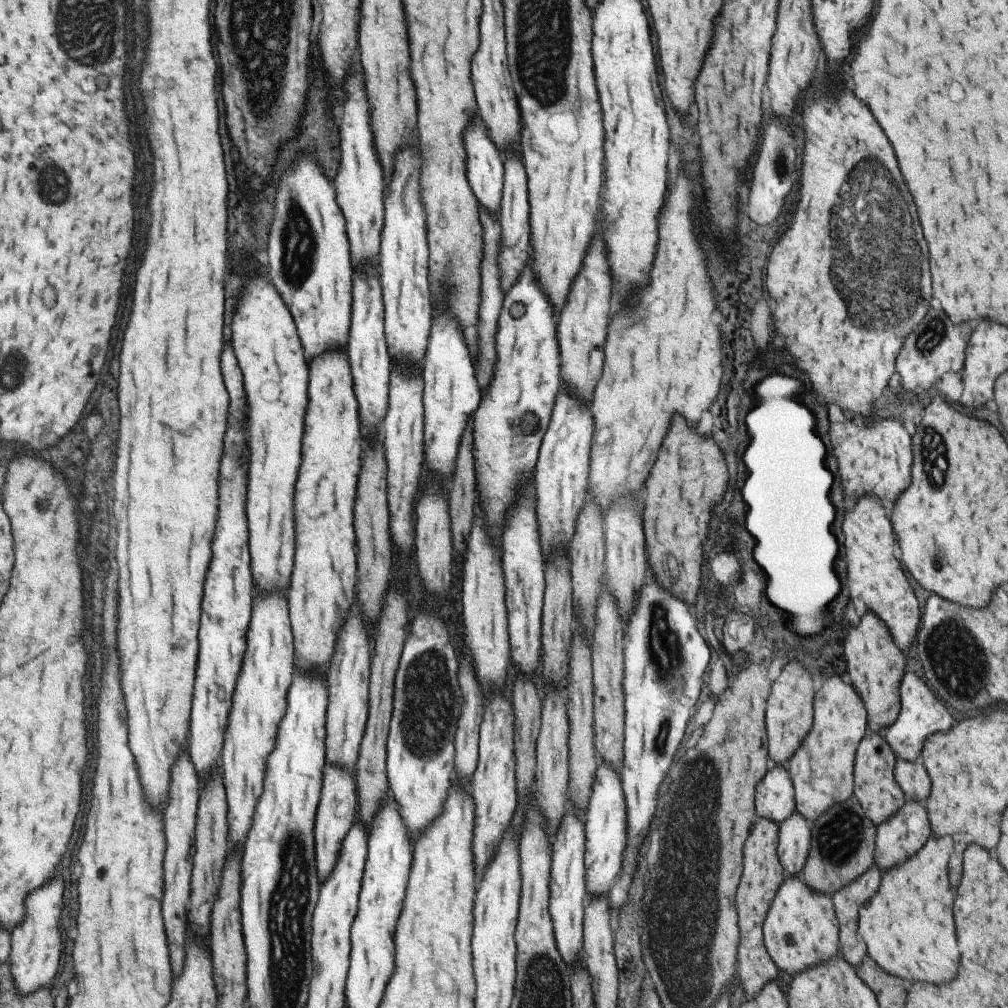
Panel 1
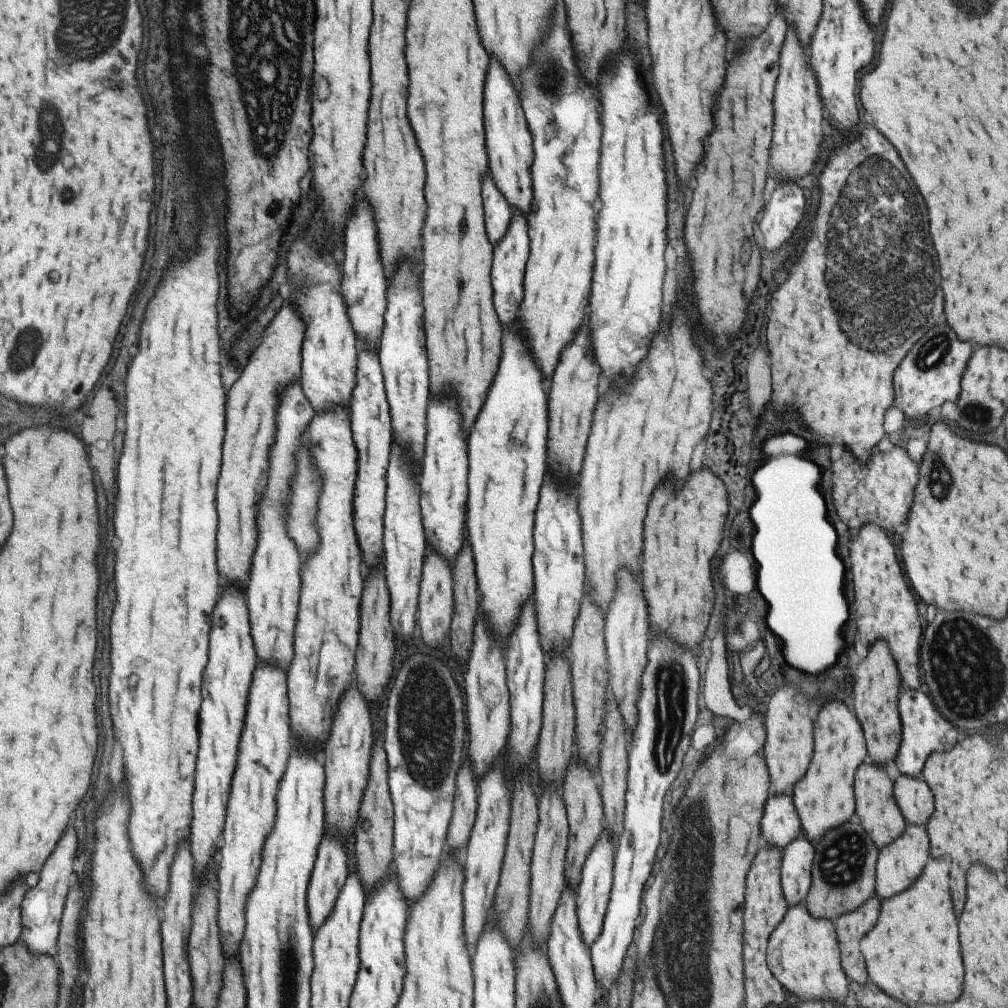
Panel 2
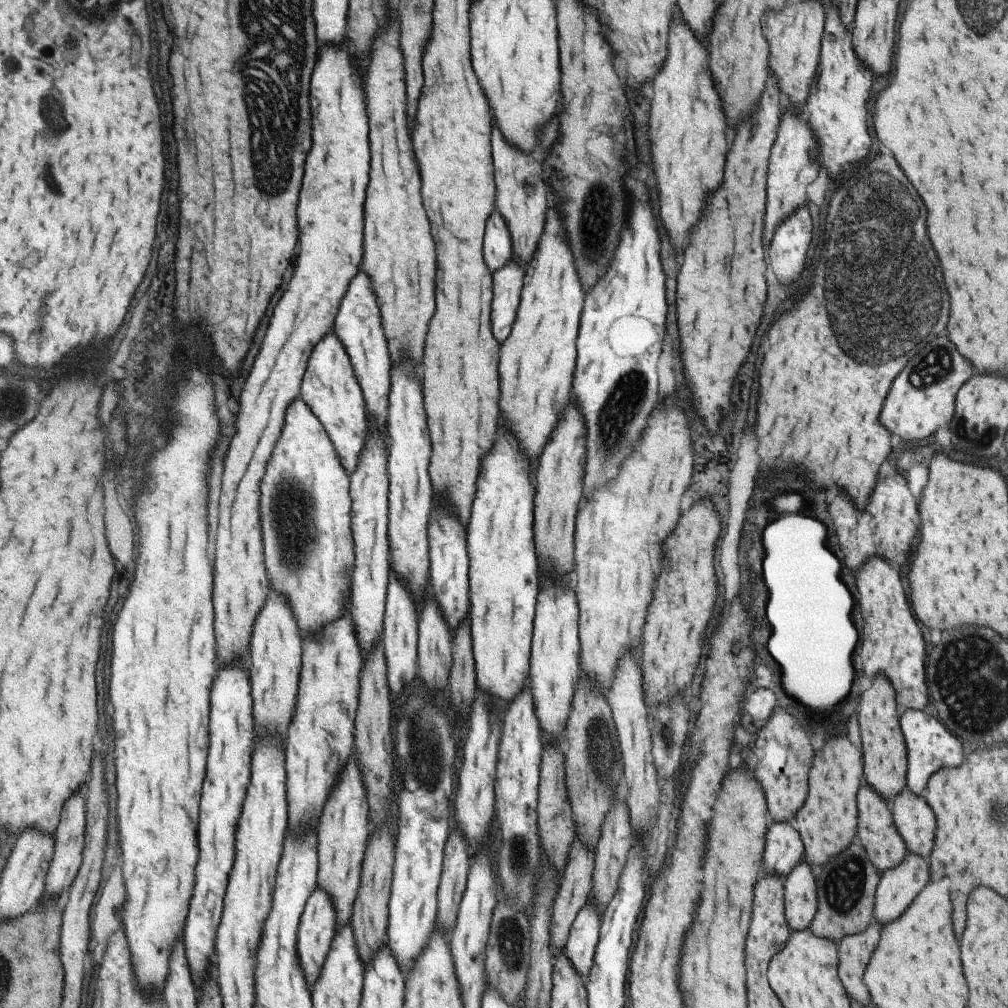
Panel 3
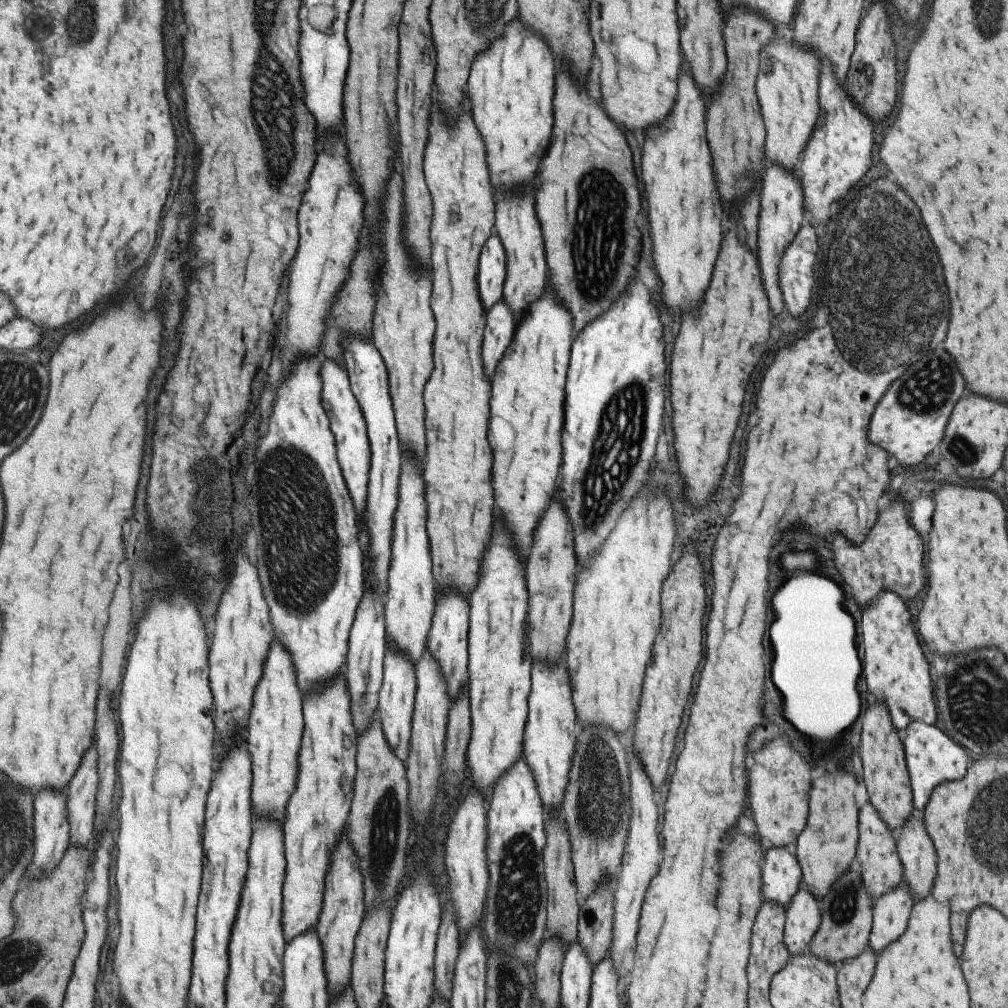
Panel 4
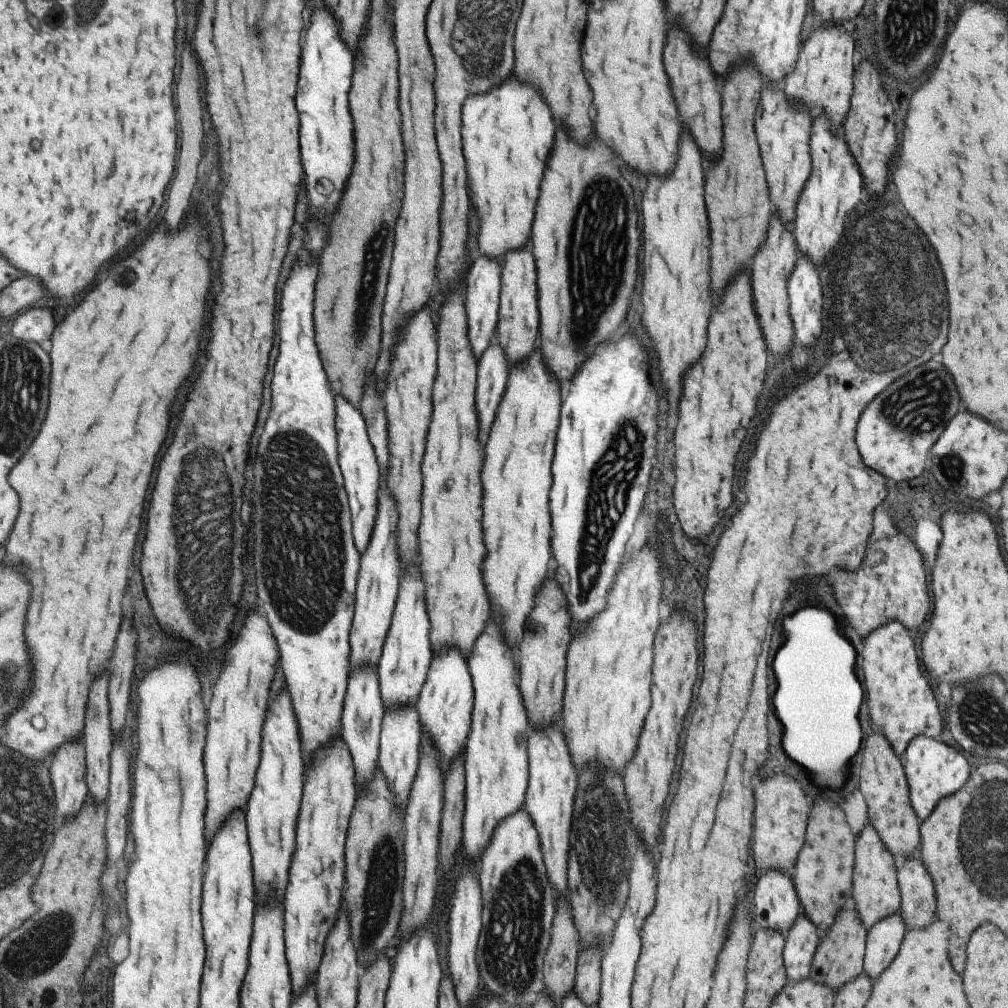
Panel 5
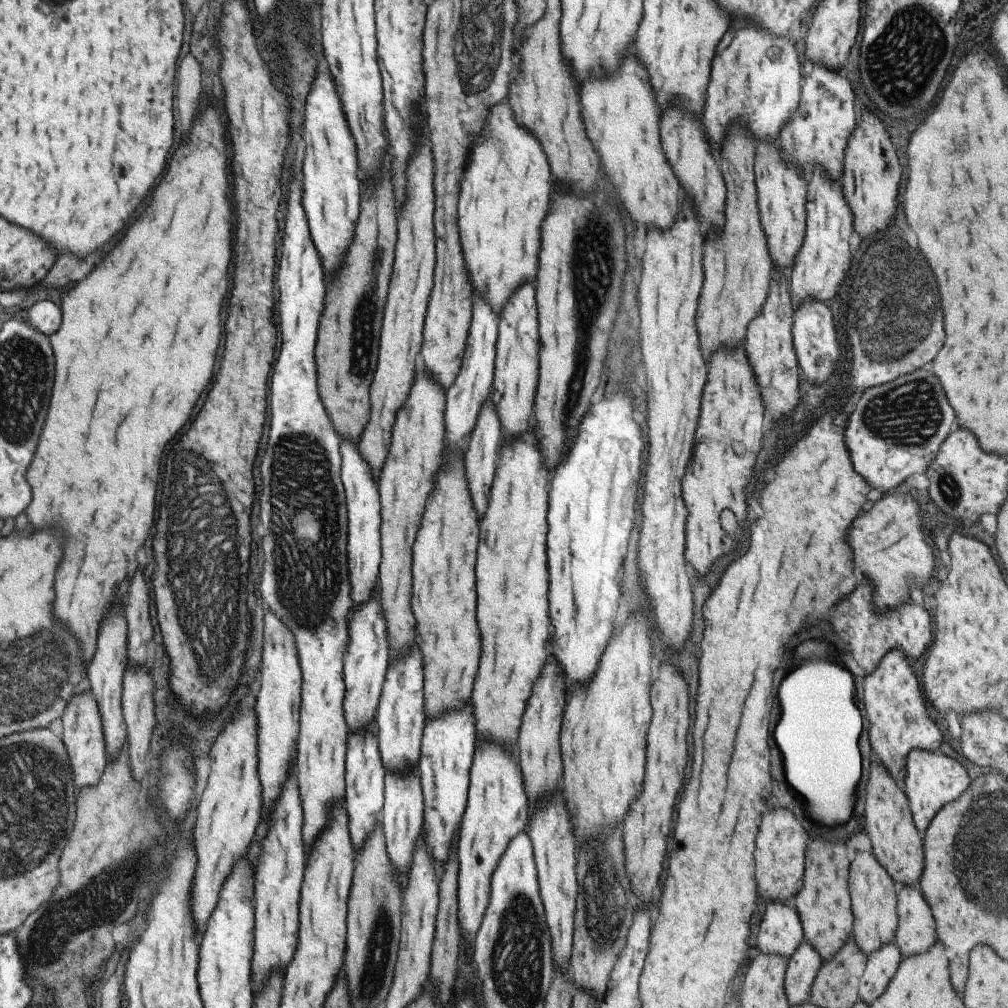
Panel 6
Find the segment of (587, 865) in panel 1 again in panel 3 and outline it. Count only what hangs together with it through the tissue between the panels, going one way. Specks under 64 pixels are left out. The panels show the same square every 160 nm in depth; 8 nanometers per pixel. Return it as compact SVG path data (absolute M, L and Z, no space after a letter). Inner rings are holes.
M587 898L573 919L566 943L562 948L571 968L574 968L582 980L585 980L592 965L600 918L598 909Z

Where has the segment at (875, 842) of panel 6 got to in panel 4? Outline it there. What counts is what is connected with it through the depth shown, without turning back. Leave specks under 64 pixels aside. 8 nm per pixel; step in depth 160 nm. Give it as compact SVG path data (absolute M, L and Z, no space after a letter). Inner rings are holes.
M875 703L868 706L861 718L861 741L859 742L859 758L862 764L862 781L864 782L869 803L884 820L886 827L893 833L907 822L911 815L912 792L906 767L901 734L891 724L889 713L885 705Z

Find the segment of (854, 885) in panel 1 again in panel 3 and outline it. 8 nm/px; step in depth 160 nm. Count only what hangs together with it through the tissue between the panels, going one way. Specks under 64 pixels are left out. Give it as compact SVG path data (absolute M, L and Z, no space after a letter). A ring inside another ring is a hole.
M873 920L862 933L847 935L837 942L836 971L840 983L850 1000L859 1004L868 1005L870 1002L862 976L880 939L880 929L880 924Z

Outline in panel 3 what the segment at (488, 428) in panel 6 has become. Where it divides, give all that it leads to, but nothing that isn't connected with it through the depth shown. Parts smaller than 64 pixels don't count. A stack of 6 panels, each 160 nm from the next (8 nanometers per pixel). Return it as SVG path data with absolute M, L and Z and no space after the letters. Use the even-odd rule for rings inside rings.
M513 262L493 273L493 300L491 300L491 334L501 344L515 320L515 308L519 304L519 290L523 270Z

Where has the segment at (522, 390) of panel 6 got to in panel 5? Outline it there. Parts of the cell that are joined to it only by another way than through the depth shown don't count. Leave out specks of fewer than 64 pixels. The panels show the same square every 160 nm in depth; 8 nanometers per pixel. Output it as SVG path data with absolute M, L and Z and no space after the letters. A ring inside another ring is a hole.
M529 250L505 254L501 268L501 292L499 292L499 320L495 328L495 338L503 348L507 364L513 366L519 360L525 360L535 344L537 336L537 290L535 290L535 266Z

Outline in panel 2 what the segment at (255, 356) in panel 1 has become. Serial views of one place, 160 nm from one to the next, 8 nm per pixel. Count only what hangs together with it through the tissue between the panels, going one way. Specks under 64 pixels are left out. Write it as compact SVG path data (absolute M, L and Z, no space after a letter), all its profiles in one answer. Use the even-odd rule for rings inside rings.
M299 384L287 386L281 390L279 408L277 408L277 434L275 444L269 452L269 476L267 490L263 502L259 504L257 516L257 550L251 558L249 582L245 588L245 606L249 610L249 628L253 638L253 648L259 662L269 660L269 664L277 664L279 668L287 668L293 656L293 626L297 614L297 598L299 598L299 556L293 542L285 534L283 526L283 506L287 504L287 488L295 472L293 450L299 446L299 434L305 424L313 418L309 402L303 398Z

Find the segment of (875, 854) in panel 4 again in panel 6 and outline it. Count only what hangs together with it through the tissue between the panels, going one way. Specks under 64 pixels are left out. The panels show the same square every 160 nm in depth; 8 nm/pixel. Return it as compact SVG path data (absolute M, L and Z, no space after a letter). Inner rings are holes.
M856 851L853 861L848 865L848 893L854 916L851 938L865 958L886 942L894 940L897 887L873 854Z

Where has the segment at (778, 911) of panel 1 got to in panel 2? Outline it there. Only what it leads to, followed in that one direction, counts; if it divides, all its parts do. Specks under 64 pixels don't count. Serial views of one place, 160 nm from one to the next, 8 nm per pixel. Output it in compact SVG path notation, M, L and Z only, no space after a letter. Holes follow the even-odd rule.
M794 905L786 909L782 921L767 941L765 960L775 980L801 1000L839 1000L847 998L847 980L840 965L840 950L832 922L812 917L806 908Z

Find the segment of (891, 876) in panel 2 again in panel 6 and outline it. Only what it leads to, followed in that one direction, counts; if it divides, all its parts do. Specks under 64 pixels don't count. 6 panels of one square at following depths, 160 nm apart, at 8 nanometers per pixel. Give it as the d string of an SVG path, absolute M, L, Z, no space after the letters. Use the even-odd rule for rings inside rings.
M893 941L886 942L872 952L866 958L864 971L858 982L859 1000L869 1006L885 990L902 959Z

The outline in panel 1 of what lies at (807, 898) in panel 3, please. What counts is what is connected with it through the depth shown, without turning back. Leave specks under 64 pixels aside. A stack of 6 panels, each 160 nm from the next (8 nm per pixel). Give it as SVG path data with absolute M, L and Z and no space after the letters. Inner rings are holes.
M797 812L780 822L776 853L785 877L799 877L810 848L810 826Z

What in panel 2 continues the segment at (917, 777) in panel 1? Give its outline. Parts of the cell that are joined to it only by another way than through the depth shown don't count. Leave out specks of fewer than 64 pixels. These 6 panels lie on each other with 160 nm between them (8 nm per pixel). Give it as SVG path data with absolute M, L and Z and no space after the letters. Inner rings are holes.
M900 775L893 782L892 793L906 824L924 828L934 811L934 802L923 780Z

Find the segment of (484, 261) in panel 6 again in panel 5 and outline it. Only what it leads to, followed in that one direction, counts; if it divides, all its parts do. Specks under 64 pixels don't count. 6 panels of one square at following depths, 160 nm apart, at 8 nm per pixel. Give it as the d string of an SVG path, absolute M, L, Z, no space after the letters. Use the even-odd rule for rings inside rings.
M513 76L487 94L471 96L461 110L461 144L469 184L469 202L477 216L477 250L497 262L505 252L527 244L549 148L553 120L539 94Z

